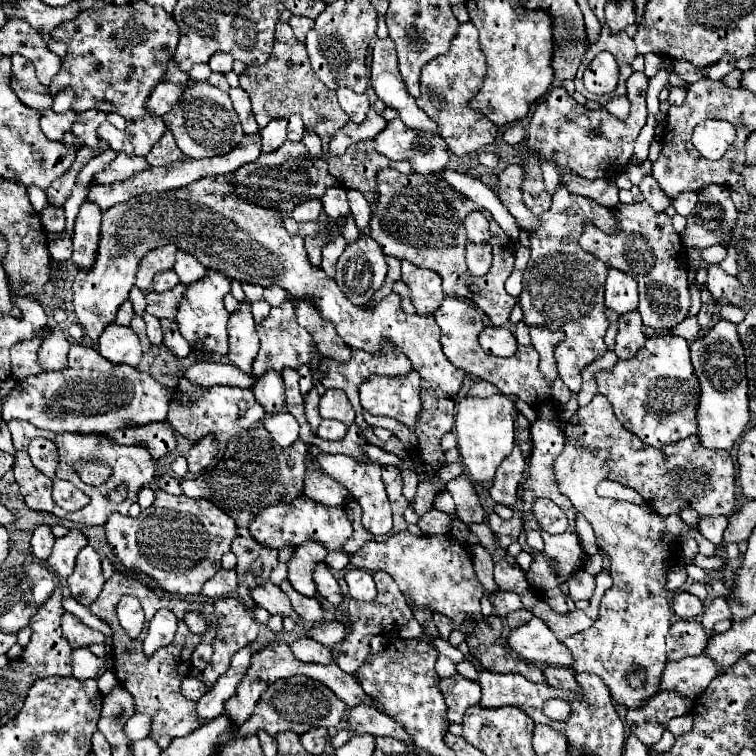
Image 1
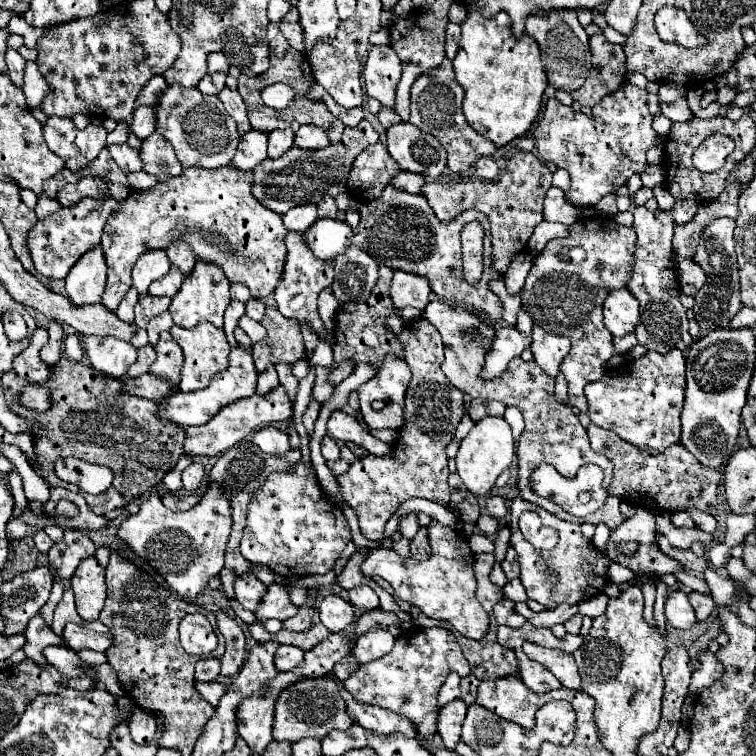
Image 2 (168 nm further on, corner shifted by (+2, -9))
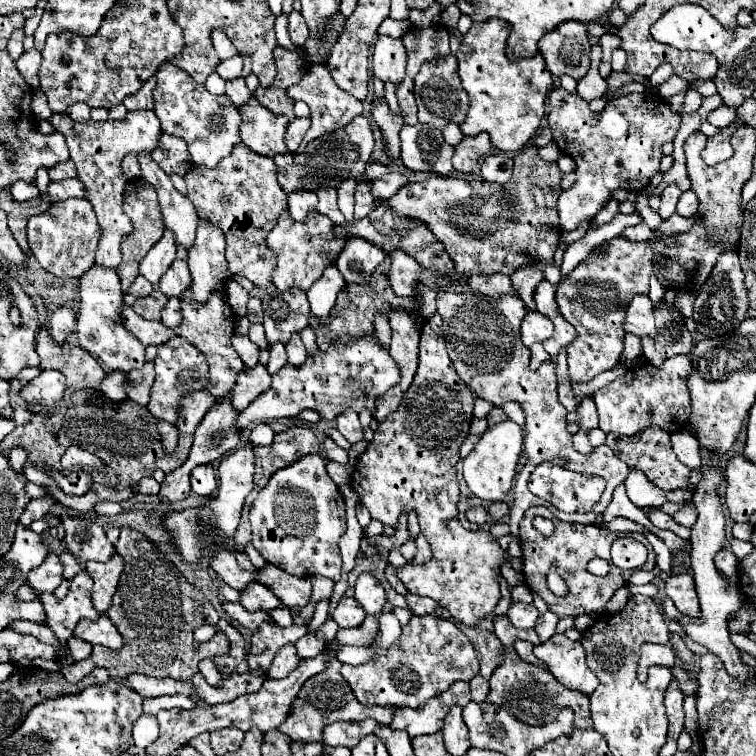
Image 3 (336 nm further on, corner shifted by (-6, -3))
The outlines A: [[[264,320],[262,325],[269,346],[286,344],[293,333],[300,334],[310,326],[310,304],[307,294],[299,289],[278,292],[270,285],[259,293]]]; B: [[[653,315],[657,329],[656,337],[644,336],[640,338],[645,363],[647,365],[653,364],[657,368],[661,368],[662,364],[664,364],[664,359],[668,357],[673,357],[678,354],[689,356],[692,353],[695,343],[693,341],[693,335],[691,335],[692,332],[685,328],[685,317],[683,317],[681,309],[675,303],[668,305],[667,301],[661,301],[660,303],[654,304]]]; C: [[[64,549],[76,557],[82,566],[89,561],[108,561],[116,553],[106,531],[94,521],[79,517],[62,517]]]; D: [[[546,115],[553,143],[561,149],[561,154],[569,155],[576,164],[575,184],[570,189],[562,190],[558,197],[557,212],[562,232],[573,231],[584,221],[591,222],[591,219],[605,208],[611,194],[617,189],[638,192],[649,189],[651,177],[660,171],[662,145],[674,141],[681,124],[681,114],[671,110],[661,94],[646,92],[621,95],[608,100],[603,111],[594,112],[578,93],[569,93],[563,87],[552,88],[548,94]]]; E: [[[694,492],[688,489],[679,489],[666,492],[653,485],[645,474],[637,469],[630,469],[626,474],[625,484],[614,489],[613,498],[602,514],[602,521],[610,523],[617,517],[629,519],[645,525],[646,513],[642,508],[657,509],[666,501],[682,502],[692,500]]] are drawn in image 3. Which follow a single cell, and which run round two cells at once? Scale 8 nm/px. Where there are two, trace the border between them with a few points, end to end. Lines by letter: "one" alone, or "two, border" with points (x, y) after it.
A: one
B: one
C: one
D: one
E: two, border (624, 484), (627, 496), (641, 508)

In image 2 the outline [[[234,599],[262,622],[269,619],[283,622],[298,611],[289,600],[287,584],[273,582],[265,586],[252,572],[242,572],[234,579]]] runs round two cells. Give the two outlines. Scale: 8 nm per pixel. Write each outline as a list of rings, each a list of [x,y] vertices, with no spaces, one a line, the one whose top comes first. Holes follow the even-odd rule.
[[[242,572],[234,579],[234,599],[249,611],[256,611],[265,591],[264,583],[261,583],[252,572]]]
[[[273,582],[266,586],[265,594],[261,597],[254,613],[258,621],[278,619],[283,622],[289,617],[294,617],[297,611],[298,608],[289,600],[287,584]]]

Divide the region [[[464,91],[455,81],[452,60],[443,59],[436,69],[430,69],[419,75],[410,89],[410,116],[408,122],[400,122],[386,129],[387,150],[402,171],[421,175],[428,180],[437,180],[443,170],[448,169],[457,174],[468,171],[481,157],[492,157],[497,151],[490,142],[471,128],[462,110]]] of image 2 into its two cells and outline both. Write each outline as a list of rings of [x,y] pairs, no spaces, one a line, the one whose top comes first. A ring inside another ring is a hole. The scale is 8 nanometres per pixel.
[[[443,59],[436,69],[430,69],[419,75],[410,89],[409,123],[434,135],[447,153],[448,169],[457,174],[468,171],[481,157],[492,157],[497,151],[495,144],[490,142],[471,128],[462,110],[464,91],[455,81],[452,60]]]
[[[409,122],[386,129],[387,150],[402,171],[437,180],[447,165],[447,153],[441,142]]]

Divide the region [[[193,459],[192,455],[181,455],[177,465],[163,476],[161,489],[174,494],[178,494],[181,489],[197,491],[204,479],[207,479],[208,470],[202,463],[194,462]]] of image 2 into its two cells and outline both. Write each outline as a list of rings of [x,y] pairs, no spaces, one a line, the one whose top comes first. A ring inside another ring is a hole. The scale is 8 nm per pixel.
[[[181,455],[179,458],[179,462],[171,471],[163,476],[163,480],[161,482],[161,489],[164,489],[165,492],[178,494],[181,489],[183,489],[182,485],[182,473],[186,467],[189,467],[191,463],[193,463],[194,456],[192,455]]]
[[[193,462],[189,467],[186,467],[182,473],[183,489],[189,492],[194,492],[201,487],[204,479],[207,479],[208,470],[202,463]]]

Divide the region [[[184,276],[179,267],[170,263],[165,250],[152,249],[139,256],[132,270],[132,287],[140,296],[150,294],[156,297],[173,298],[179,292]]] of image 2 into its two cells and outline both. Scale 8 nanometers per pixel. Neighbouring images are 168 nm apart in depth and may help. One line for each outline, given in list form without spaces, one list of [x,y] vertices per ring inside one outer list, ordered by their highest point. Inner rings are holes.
[[[152,249],[139,256],[132,270],[132,287],[140,296],[148,294],[149,286],[169,272],[170,263],[165,250]]]
[[[172,265],[171,268],[169,268],[167,275],[158,281],[153,281],[153,283],[151,283],[148,294],[156,297],[165,296],[173,298],[179,292],[183,280],[184,276],[181,273],[181,270],[179,270],[179,267]]]

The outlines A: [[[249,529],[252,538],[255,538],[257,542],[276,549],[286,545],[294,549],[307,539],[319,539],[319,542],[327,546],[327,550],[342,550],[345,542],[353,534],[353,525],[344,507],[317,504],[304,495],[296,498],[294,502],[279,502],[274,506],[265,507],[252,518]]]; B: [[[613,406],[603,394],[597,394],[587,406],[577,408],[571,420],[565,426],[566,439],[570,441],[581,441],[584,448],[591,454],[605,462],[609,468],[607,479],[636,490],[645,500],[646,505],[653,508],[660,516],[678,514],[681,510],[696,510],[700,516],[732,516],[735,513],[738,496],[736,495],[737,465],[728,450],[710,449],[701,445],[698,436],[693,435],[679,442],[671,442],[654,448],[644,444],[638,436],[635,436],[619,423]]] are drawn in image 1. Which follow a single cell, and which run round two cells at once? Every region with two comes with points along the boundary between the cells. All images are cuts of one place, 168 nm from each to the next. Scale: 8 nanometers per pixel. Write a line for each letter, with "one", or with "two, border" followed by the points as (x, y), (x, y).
A: one
B: one

